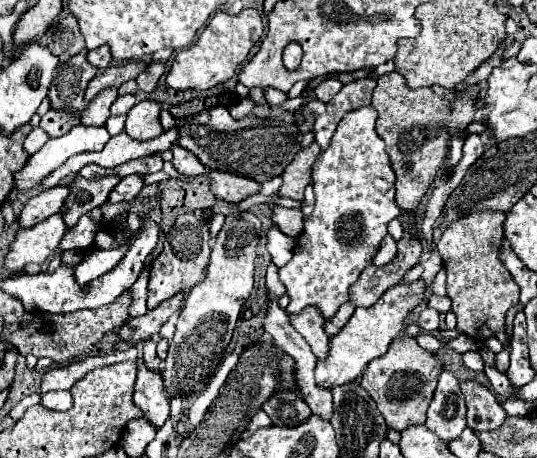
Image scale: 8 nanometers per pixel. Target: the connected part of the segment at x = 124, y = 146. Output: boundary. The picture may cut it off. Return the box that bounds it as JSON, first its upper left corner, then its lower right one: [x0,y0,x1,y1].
[39,129,179,189]

